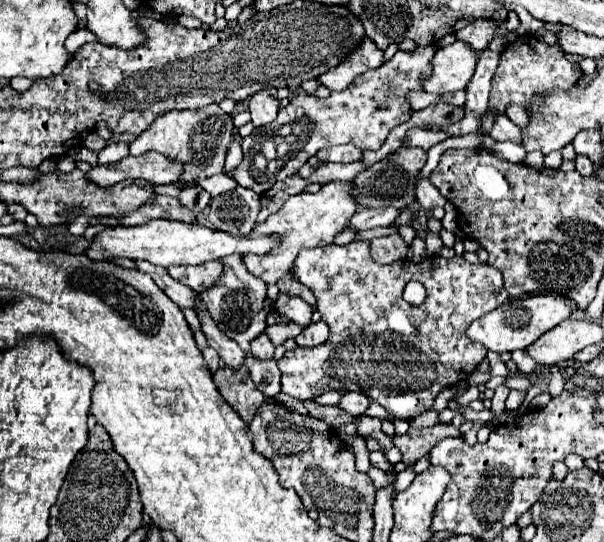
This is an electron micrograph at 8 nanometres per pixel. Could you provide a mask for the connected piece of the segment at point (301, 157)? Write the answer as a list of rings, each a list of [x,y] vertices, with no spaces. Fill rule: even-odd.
[[[435,45],[415,49],[413,53],[395,53],[391,61],[383,63],[379,69],[359,75],[345,91],[331,93],[325,99],[315,95],[299,93],[291,103],[279,111],[277,119],[265,127],[255,129],[257,133],[243,139],[243,163],[235,169],[233,179],[241,187],[249,187],[259,195],[269,191],[273,183],[285,181],[299,167],[313,157],[319,149],[353,143],[359,149],[379,149],[389,131],[413,115],[413,109],[407,101],[409,91],[423,91],[421,83],[429,79],[431,59],[435,55]],[[261,133],[267,133],[267,141]]]

